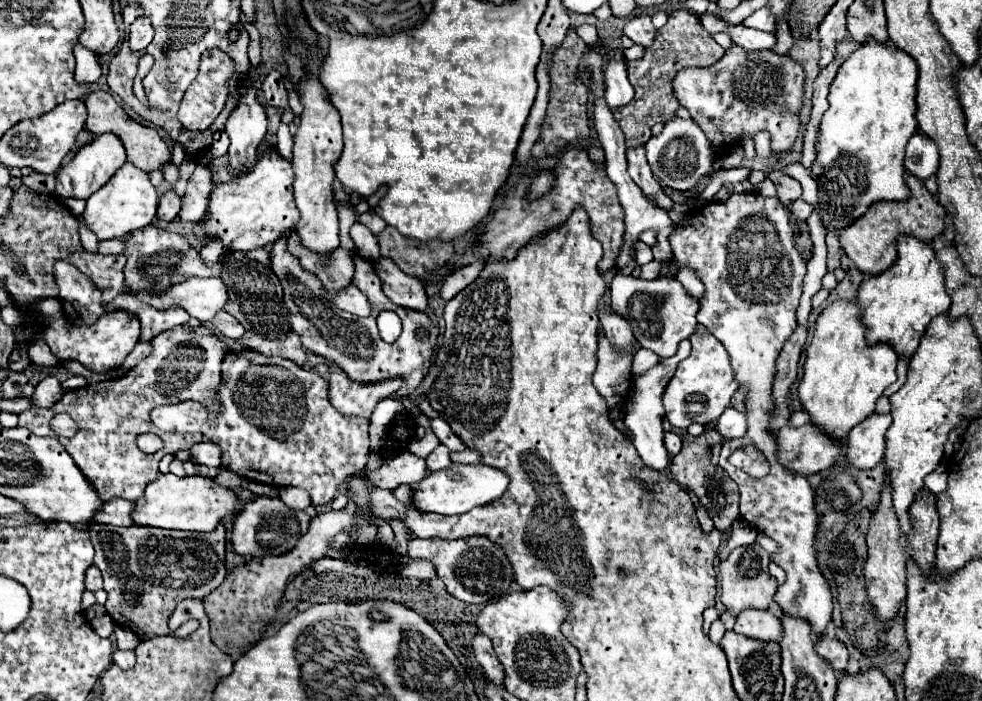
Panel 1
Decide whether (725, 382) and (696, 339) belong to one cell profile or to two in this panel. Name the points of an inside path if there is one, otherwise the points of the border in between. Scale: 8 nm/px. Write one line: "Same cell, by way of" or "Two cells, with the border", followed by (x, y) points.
Same cell, by way of (717, 381)

